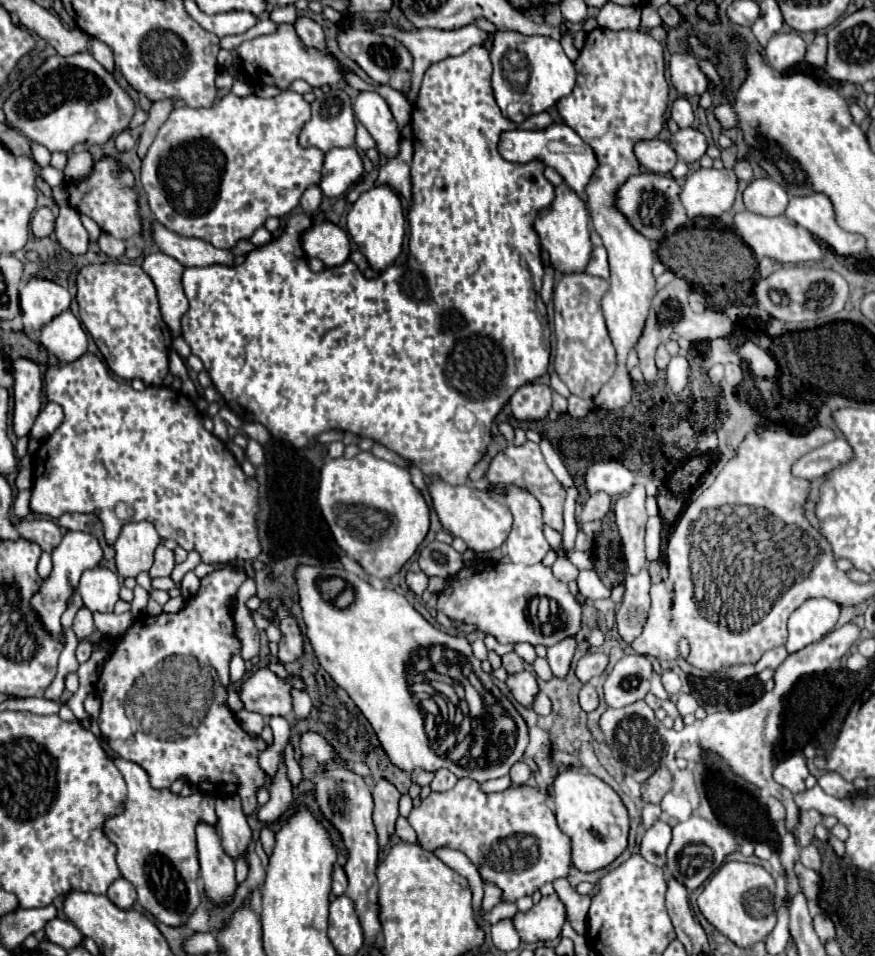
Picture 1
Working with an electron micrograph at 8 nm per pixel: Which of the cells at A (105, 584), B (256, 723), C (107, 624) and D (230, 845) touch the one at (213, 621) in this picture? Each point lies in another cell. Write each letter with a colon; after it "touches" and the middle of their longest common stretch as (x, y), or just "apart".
A: apart
B: touches (243, 727)
C: touches (124, 630)
D: touches (240, 801)

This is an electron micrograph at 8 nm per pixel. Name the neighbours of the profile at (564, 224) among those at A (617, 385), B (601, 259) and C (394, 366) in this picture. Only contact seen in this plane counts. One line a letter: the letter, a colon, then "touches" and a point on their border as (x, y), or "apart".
A: touches (589, 213)
B: touches (589, 259)
C: touches (537, 215)

